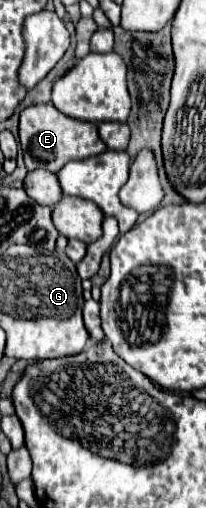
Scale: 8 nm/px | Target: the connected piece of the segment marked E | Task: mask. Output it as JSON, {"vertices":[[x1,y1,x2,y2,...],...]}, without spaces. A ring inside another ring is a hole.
{"vertices":[[53,103,45,105,31,105,21,111,19,121,19,143,23,149,23,159,29,171,37,167,45,167,53,173,57,173,67,161,71,159,87,159,93,155,99,155,101,151,107,151,105,143,101,141,97,133,97,125,89,121,79,121,63,115,53,107]]}

